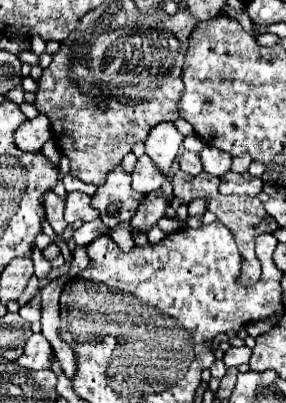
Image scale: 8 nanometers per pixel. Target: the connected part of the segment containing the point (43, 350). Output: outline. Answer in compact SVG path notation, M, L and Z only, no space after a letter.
M32 334L24 346L22 356L16 362L22 368L40 370L40 368L50 368L52 358L54 358L54 352L52 352L52 346L48 344L48 340L44 340L42 334Z

